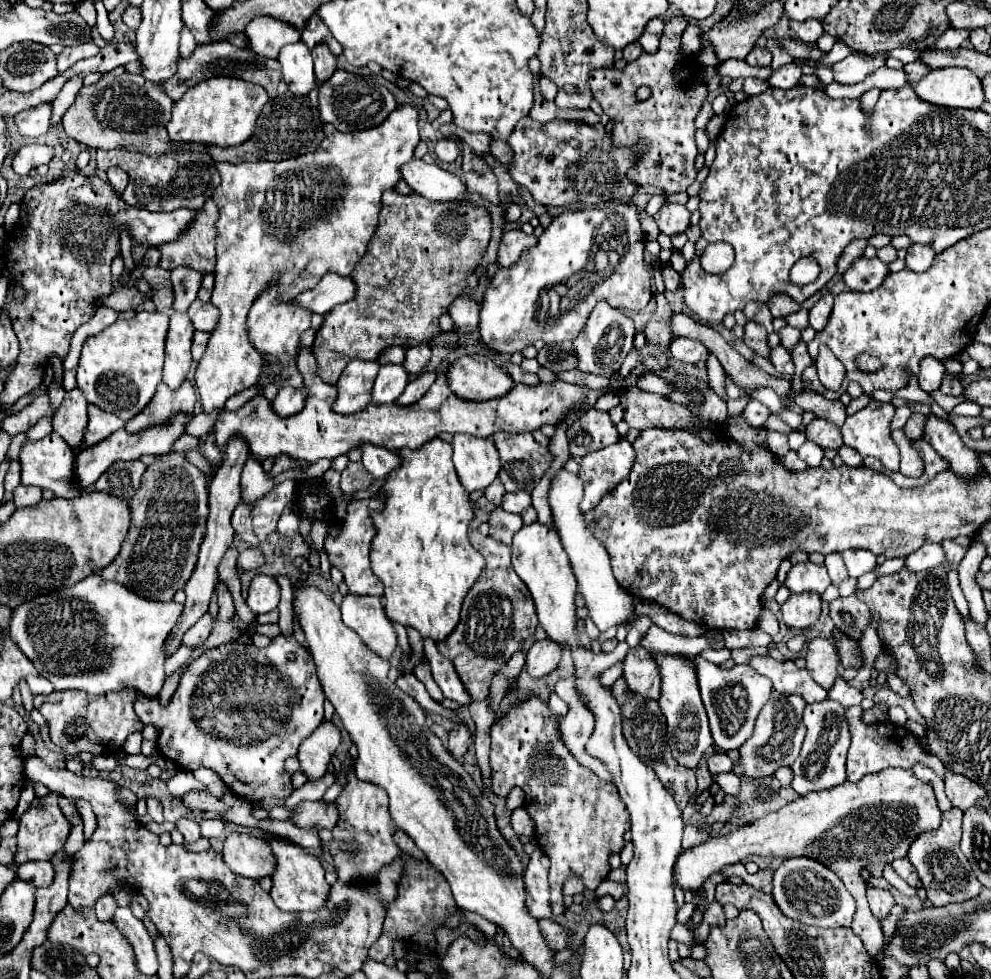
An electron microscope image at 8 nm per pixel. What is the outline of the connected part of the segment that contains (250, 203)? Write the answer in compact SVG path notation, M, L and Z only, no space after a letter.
M400 105L386 117L386 121L374 129L358 133L342 133L332 125L324 127L324 141L316 151L278 162L258 161L228 163L215 162L220 171L222 183L214 191L214 201L220 211L218 227L218 263L216 263L216 281L212 291L212 305L218 307L218 325L210 333L208 347L204 357L196 367L196 387L204 413L222 411L228 397L238 395L240 391L258 383L262 373L260 355L248 343L246 317L256 301L258 293L276 285L278 295L284 301L294 299L302 291L314 289L326 273L350 275L354 265L366 251L374 231L376 219L380 213L380 197L386 189L396 187L400 181L400 167L412 159L416 145L420 143L418 135L418 111L412 105Z

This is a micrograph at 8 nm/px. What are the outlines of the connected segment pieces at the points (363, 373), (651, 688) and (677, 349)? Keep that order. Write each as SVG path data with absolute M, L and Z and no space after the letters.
M354 359L344 369L340 381L338 381L338 399L334 403L336 413L358 413L370 403L370 393L374 379L378 375L380 363L378 361L362 361Z
M636 647L636 649L628 651L628 655L624 659L624 679L634 693L638 693L646 699L660 697L658 667L646 649Z
M676 337L670 343L670 353L674 359L680 361L688 361L688 363L698 363L698 361L706 361L708 357L708 349L694 339L686 339L686 337Z

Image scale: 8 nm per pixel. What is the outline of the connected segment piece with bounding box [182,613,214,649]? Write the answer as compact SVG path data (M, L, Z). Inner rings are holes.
M206 613L200 621L196 621L196 623L188 629L188 633L184 635L184 643L182 643L182 645L190 647L190 649L198 649L198 647L202 647L204 641L208 639L210 631L212 631L212 625L214 625L214 619Z

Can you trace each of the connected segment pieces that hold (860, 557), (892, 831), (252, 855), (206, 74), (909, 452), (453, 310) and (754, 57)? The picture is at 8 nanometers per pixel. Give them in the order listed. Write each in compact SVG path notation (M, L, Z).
M848 549L842 557L852 577L858 578L876 567L876 555L866 549Z
M884 769L866 775L858 783L844 781L836 787L802 795L750 825L742 825L726 835L716 835L700 845L684 849L674 863L674 883L682 891L698 891L712 873L742 863L750 855L816 859L834 871L856 897L858 909L852 921L852 931L862 939L870 957L876 959L884 943L884 933L880 921L870 913L864 895L866 885L860 873L870 863L886 865L894 859L906 857L914 837L922 831L938 829L940 821L942 811L936 805L932 785L918 783L918 777L908 769Z
M230 831L224 837L222 859L234 873L252 879L272 875L276 867L276 857L266 841L240 831Z
M218 41L218 43L210 43L210 45L198 45L188 59L186 57L178 57L178 73L174 73L174 77L170 77L170 81L162 81L160 89L172 101L180 101L182 95L190 87L194 87L200 81L210 79L210 77L238 77L238 79L256 83L256 85L262 85L268 91L270 97L272 95L278 97L284 91L288 91L286 83L282 81L282 71L280 71L280 65L278 65L276 59L268 59L268 57L250 53L246 49L238 49L238 47L234 47L234 45L226 43L226 41Z
M896 429L892 433L896 445L900 447L900 455L902 455L902 461L900 461L900 471L906 475L906 477L920 477L924 473L924 461L918 453L918 449L914 449L914 441L906 435L904 429Z
M458 297L450 307L450 317L454 319L458 331L470 333L478 327L480 309L478 309L476 301L472 301L470 297Z
M754 47L754 49L748 53L748 57L746 57L746 63L748 63L748 65L768 67L770 61L772 61L772 53L770 53L768 49L758 49L758 47Z

